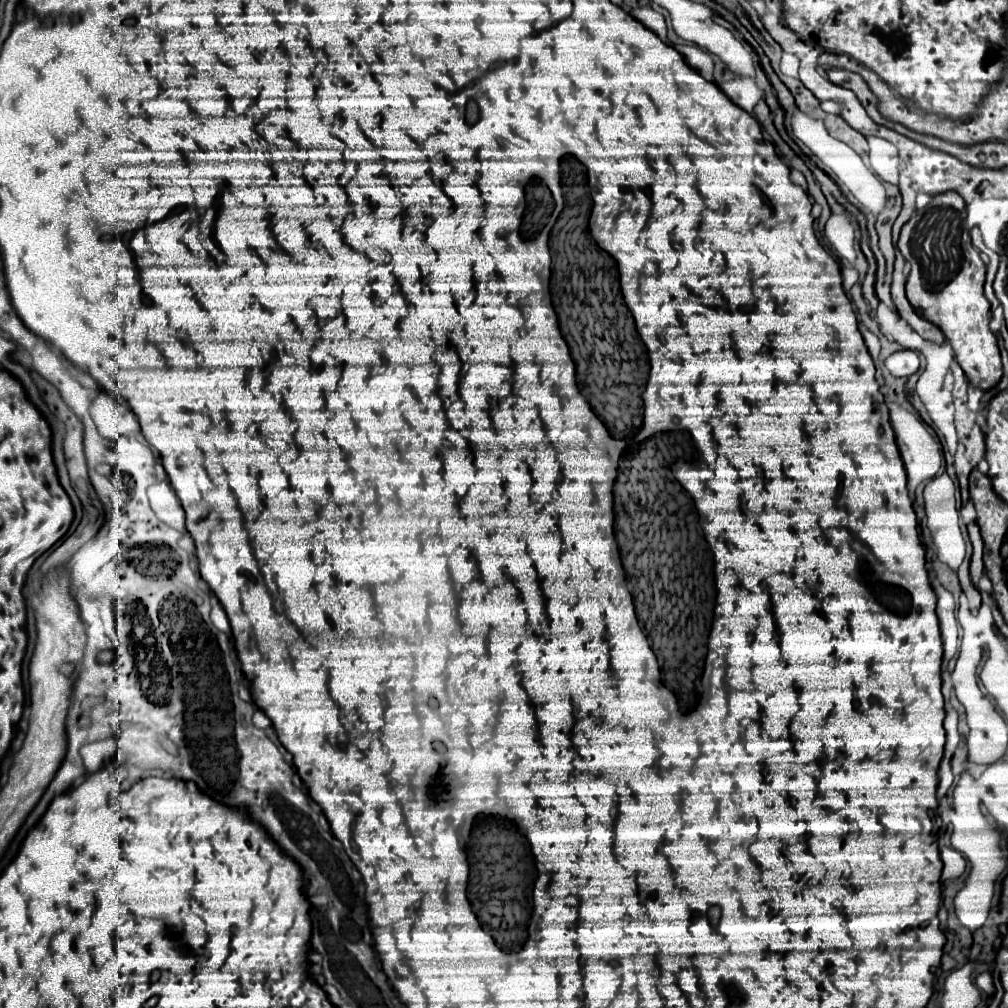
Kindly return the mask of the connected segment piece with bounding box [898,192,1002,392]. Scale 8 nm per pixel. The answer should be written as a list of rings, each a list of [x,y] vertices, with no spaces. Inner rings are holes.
[[[938,194],[930,200],[924,214],[914,214],[902,228],[898,248],[904,260],[910,264],[910,276],[906,282],[906,296],[922,314],[942,330],[950,346],[954,348],[956,362],[964,370],[968,382],[974,388],[990,390],[1002,378],[1002,360],[996,336],[990,332],[990,302],[984,296],[986,266],[980,252],[972,246],[966,230],[964,200],[954,194]]]

